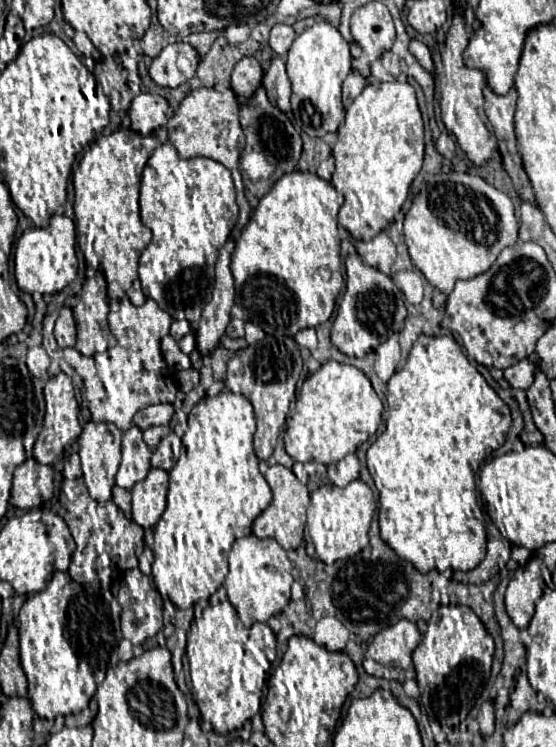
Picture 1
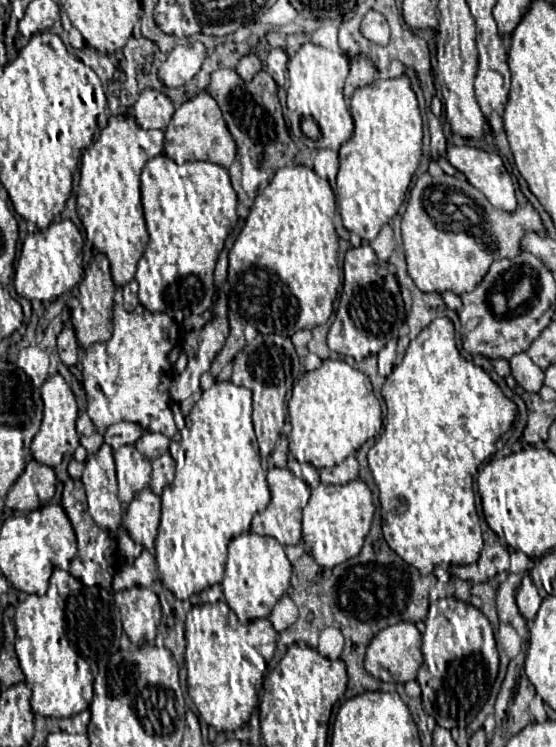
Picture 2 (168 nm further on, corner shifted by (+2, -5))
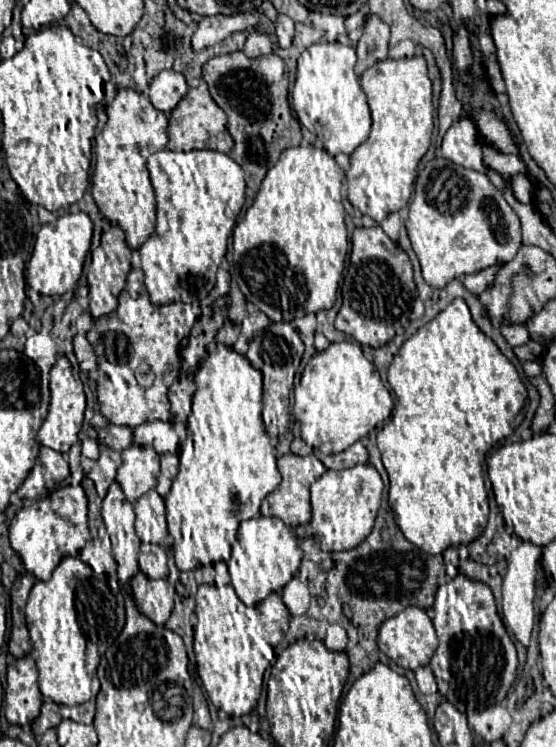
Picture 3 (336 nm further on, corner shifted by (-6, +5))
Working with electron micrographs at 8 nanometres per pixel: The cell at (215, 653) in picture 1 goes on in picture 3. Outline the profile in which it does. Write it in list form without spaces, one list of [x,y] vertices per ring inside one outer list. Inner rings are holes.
[[[201,584],[195,596],[195,616],[197,674],[209,700],[229,716],[249,714],[261,696],[264,672],[276,658],[274,646],[279,644],[289,628],[289,612],[281,594],[275,592],[263,602],[248,607],[237,598],[233,586],[217,588]]]

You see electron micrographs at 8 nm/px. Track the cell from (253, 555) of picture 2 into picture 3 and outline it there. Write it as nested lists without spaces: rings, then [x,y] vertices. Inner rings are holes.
[[[251,518],[241,522],[237,530],[237,540],[233,544],[231,558],[227,562],[231,584],[237,596],[247,604],[255,606],[263,602],[269,594],[283,590],[283,586],[297,574],[301,564],[301,548],[293,528],[289,528],[279,518]]]

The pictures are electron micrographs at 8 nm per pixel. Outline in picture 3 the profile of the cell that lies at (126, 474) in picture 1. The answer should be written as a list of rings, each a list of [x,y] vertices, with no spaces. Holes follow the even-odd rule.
[[[129,446],[121,452],[123,464],[117,470],[117,482],[121,484],[129,502],[135,502],[147,490],[155,488],[159,476],[159,454],[153,446]]]

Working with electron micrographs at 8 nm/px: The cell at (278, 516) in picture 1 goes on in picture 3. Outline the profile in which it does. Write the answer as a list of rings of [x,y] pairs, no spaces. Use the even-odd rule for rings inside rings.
[[[287,454],[287,456],[279,456],[277,458],[277,468],[283,476],[283,482],[279,484],[279,488],[275,492],[271,492],[263,504],[261,504],[261,514],[263,516],[277,516],[281,518],[287,526],[297,528],[297,526],[305,526],[311,520],[311,504],[309,504],[309,486],[317,480],[326,468],[323,463],[318,460],[314,454],[306,457],[295,456],[295,454]]]

